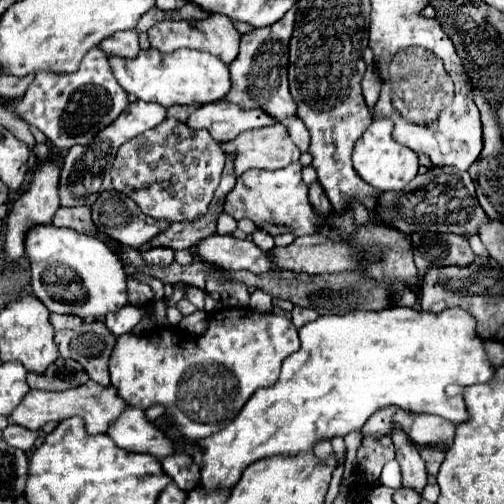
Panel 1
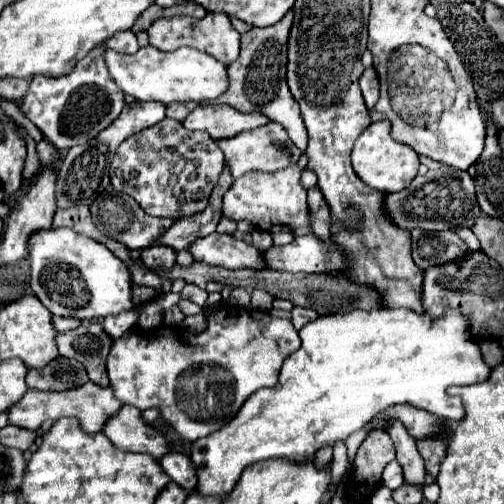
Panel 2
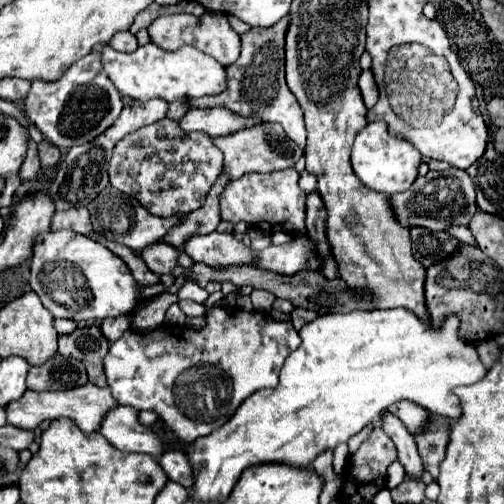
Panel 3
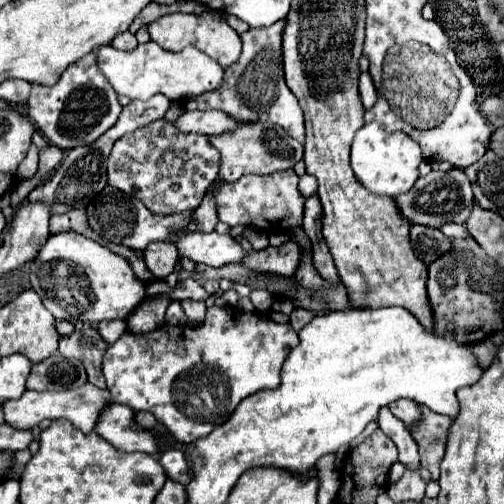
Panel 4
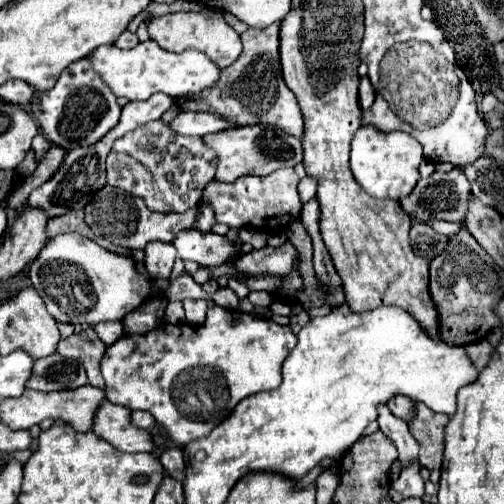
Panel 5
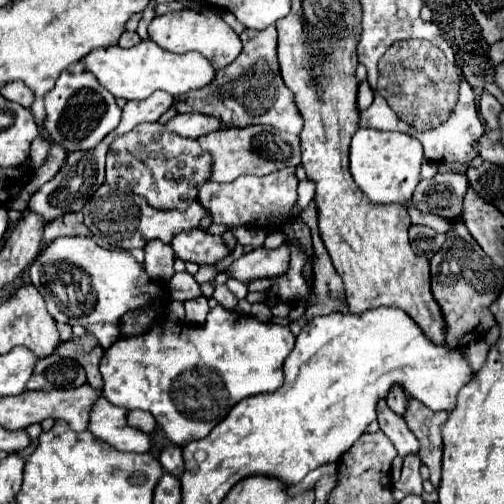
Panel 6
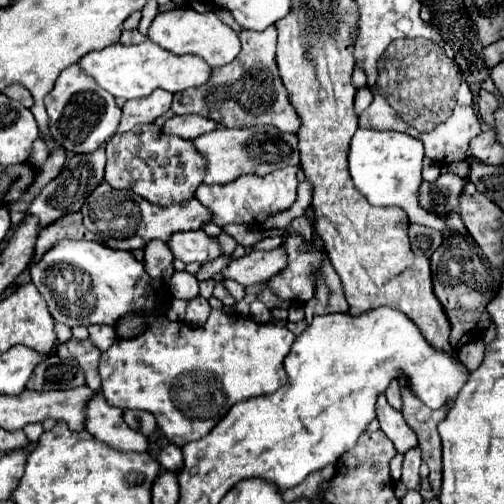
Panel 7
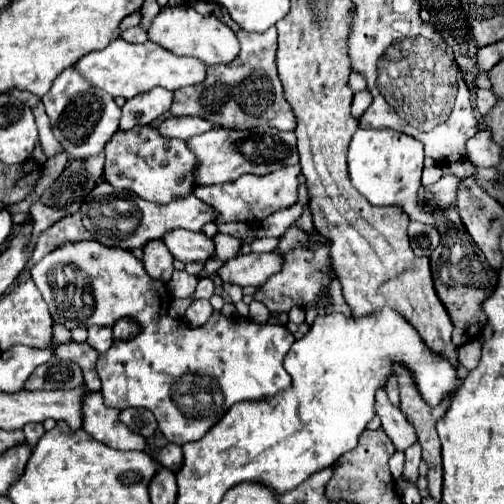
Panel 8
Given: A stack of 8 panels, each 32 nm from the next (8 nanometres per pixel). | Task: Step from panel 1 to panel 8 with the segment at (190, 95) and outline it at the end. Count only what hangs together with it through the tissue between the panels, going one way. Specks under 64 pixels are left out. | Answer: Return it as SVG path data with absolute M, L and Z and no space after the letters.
M118 38L112 44L108 44L104 50L90 52L84 58L80 58L76 62L76 68L80 74L84 74L84 78L92 80L96 88L102 88L112 96L122 96L128 100L156 86L176 92L180 88L200 84L206 80L208 66L202 60L192 56L176 56L150 40L142 44L128 44L122 38Z

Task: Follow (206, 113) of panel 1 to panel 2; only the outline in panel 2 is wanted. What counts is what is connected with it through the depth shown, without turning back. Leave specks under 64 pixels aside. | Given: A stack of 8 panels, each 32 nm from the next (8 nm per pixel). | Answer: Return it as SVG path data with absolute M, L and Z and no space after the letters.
M228 104L214 106L198 106L184 120L184 128L188 130L206 130L214 140L232 138L244 130L252 130L268 124L270 120L260 112L238 112Z

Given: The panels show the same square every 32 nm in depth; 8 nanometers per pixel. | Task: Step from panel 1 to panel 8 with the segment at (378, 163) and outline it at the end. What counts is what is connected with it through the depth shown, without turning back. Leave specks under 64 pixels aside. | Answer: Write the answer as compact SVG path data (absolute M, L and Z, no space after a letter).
M358 128L350 142L348 152L348 172L354 188L372 204L372 206L400 206L410 220L424 222L428 226L438 228L434 216L424 216L424 210L418 206L418 190L420 190L420 174L422 174L424 148L422 144L396 130L364 130Z

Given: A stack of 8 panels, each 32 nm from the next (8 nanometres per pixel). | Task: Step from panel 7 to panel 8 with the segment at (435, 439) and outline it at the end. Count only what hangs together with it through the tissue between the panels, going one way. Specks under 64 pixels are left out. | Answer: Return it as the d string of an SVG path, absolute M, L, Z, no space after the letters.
M400 368L396 372L400 384L400 410L404 412L406 420L414 426L418 442L422 446L422 460L428 464L428 490L434 500L442 496L442 456L440 456L440 438L436 434L436 422L446 414L450 398L446 398L440 406L428 408L420 394L416 392L412 378L408 372Z

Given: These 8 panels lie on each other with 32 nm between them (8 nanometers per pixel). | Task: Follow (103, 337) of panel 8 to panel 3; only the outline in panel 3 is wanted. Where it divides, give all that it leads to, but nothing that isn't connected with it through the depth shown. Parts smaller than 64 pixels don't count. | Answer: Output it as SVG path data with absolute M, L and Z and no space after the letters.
M124 314L124 316L118 316L118 318L106 318L102 322L102 332L104 336L110 340L110 342L116 342L126 330L130 330L132 326L132 314Z

